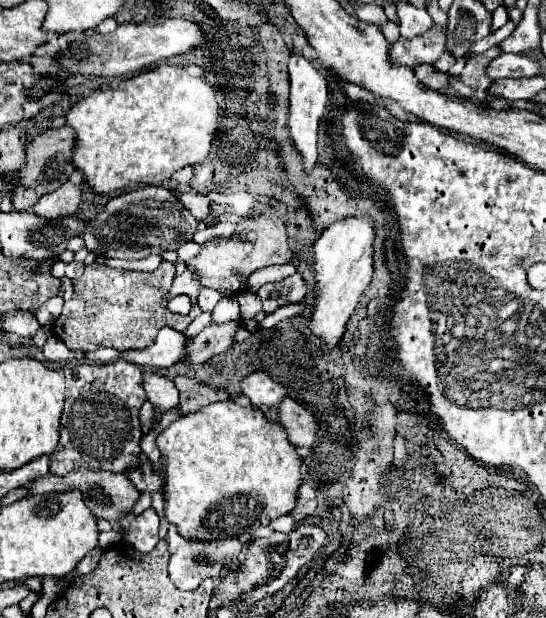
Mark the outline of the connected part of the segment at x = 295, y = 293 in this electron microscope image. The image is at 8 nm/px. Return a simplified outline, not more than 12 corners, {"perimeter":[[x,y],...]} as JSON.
{"perimeter":[[294,273],[264,301],[272,313],[286,303],[300,303],[308,293],[308,283]]}

